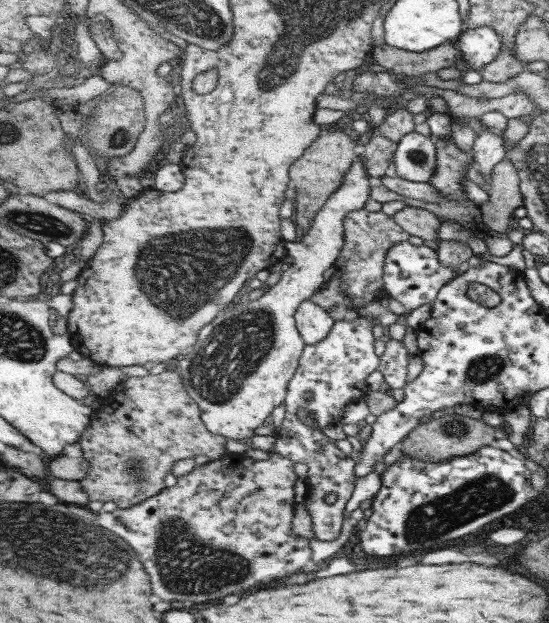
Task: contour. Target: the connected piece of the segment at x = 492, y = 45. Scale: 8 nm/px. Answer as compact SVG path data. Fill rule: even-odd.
M491 26L467 28L459 34L459 49L466 67L480 73L483 67L495 60L502 48L499 33Z

